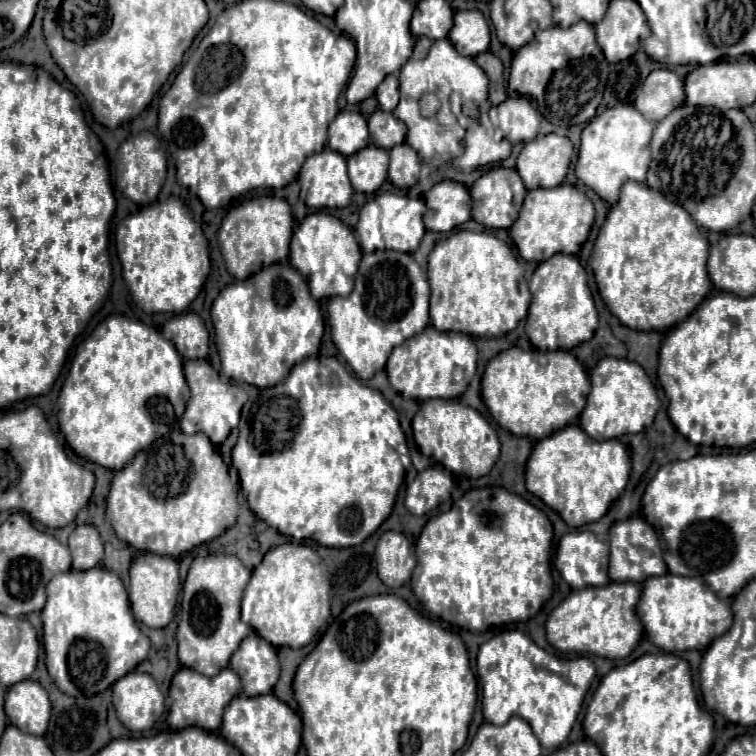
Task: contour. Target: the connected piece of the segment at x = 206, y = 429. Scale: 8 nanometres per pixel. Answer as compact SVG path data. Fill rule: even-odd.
M186 360L184 374L186 374L186 382L190 386L192 396L188 400L184 416L180 420L182 432L186 432L186 434L202 432L210 438L212 444L222 444L228 438L230 430L238 426L240 410L242 410L244 402L248 400L248 394L236 384L222 382L218 372L210 366L208 360Z

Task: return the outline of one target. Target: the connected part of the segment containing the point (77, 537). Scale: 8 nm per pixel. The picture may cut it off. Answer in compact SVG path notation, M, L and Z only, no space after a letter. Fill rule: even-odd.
M76 526L76 530L70 534L70 552L74 570L90 570L98 566L104 556L104 544L96 526Z

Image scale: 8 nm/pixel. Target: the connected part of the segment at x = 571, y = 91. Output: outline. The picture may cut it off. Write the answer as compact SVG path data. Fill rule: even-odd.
M578 22L570 28L536 30L534 40L522 46L512 60L508 88L536 100L542 116L562 128L588 122L602 100L608 80L608 62L594 40L592 24Z

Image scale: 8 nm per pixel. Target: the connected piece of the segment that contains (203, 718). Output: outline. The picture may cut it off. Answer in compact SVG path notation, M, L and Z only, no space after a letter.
M180 668L170 684L170 714L168 724L172 730L182 730L188 726L198 726L216 732L222 724L222 712L226 704L240 692L238 674L232 668L224 668L216 676L202 676L192 668Z

